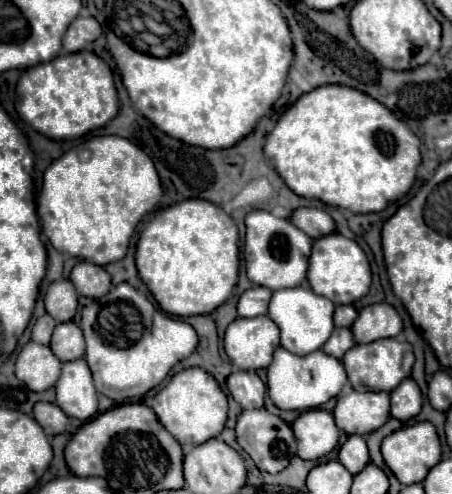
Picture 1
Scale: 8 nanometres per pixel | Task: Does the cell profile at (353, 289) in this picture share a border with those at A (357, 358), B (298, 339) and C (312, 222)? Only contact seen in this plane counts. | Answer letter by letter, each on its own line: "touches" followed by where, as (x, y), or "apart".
A: apart
B: touches (319, 294)
C: touches (324, 235)

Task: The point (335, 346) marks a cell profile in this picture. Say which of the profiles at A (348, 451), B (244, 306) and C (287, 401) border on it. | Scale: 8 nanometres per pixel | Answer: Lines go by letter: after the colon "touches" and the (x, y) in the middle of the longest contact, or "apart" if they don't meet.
A: apart
B: apart
C: touches (330, 355)

